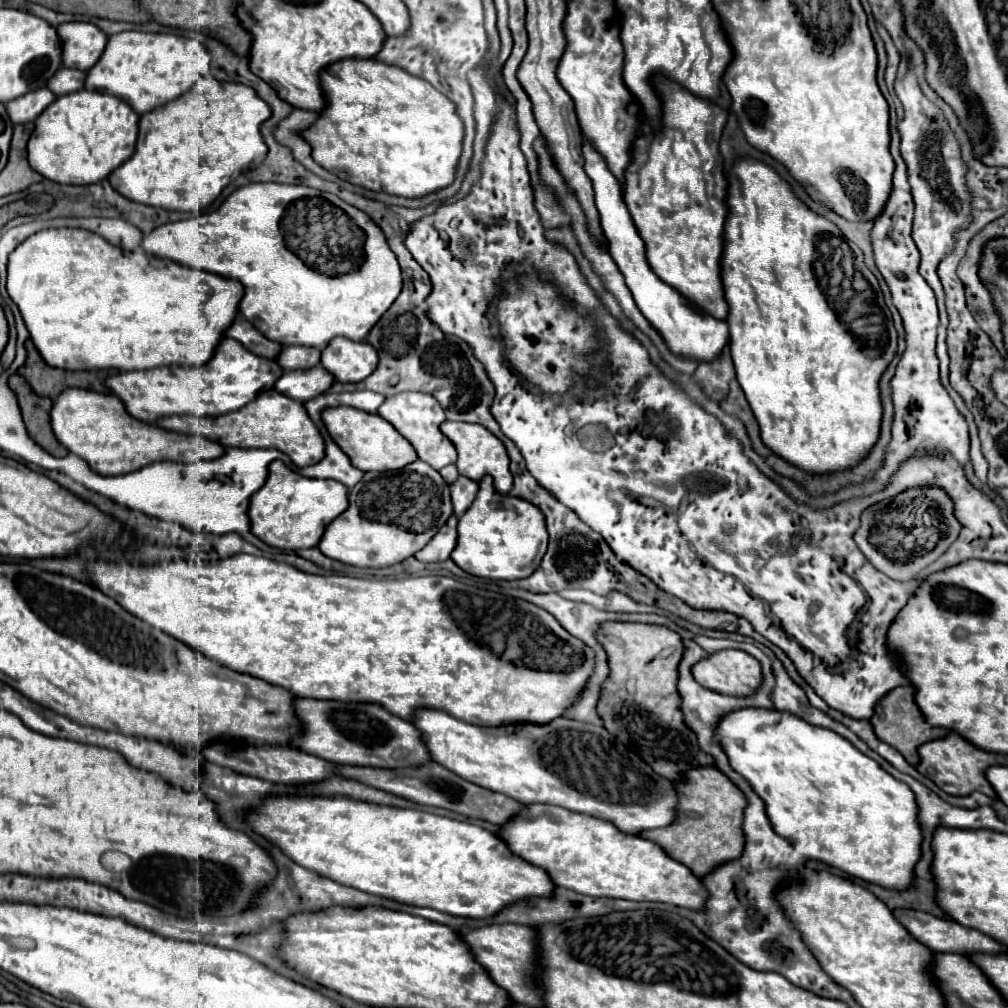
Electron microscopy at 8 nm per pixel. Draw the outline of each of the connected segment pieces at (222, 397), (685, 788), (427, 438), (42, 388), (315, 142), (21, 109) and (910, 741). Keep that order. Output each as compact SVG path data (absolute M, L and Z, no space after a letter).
M224 337L206 365L164 365L146 371L122 371L118 375L108 377L104 383L116 397L122 399L126 411L132 417L144 423L154 423L158 417L166 415L216 417L236 411L250 403L258 393L272 389L282 373L284 371L276 361L258 357L244 349L242 343Z
M702 767L690 769L686 777L674 781L674 791L678 797L676 819L666 827L642 831L638 835L658 843L672 859L686 865L696 877L704 877L720 863L738 859L744 847L740 815L746 807L740 789L736 789L716 767Z
M418 391L398 393L396 397L388 397L380 405L378 413L388 423L392 423L394 429L400 431L400 435L404 435L412 443L412 447L418 453L418 459L428 463L432 469L442 469L444 465L456 463L456 449L454 449L452 441L446 439L446 435L440 433L440 423L446 419L444 409L430 393L418 393Z
M32 341L26 343L28 359L26 363L18 369L18 373L28 381L28 385L44 397L56 399L64 389L68 387L82 387L82 389L94 389L94 391L106 391L102 385L102 379L106 377L98 371L64 371L64 369L54 369L52 377L52 367L44 363Z
M376 59L338 61L328 65L320 79L322 89L326 89L328 105L320 119L302 133L302 137L312 145L312 157L318 165L344 181L348 177L352 185L406 199L424 197L454 183L462 155L464 125L456 107L428 81Z
M42 87L38 91L32 91L32 93L26 93L26 95L18 97L18 99L14 99L14 101L8 101L6 103L6 111L8 111L12 123L30 123L54 99L56 99L56 95L48 87Z
M904 685L904 687L896 687L894 691L890 691L890 695L886 695L878 707L876 713L872 715L870 723L874 727L874 733L880 741L888 743L890 747L894 747L898 753L902 753L902 757L910 763L910 765L918 765L920 763L920 755L918 755L918 747L932 741L932 739L940 739L944 735L948 735L948 729L936 729L930 727L922 715L922 711L918 709L916 701L914 701L916 689L912 685Z

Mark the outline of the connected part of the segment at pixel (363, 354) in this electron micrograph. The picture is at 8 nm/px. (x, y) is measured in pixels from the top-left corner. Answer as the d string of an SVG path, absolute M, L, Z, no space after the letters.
M334 337L322 351L322 367L342 383L358 383L366 379L378 365L376 349L368 343L348 341L344 337Z

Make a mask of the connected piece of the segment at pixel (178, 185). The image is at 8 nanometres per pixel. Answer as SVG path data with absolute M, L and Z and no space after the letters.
M212 75L200 77L190 93L140 117L136 151L110 173L108 181L136 203L196 213L206 209L242 171L264 161L268 149L260 127L268 119L270 107L254 89L220 83Z

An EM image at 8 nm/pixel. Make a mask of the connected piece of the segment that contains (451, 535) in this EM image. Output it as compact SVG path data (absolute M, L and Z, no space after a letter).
M452 515L446 521L446 525L442 525L442 529L430 539L430 543L426 547L422 547L414 557L424 563L446 561L456 547L456 523L458 523L458 519Z

